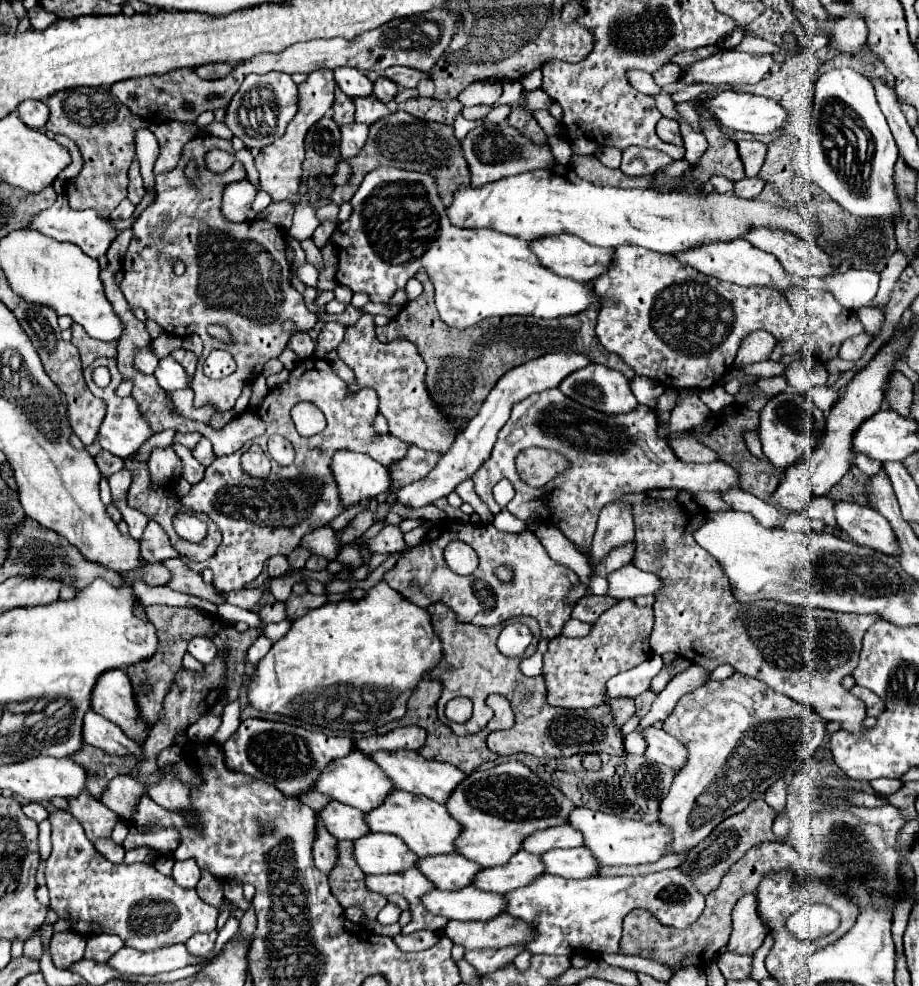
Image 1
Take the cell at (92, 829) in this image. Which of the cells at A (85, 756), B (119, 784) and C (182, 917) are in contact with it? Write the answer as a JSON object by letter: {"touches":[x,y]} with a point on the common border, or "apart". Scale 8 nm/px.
{"A":{"touches":[92,795]},"B":{"touches":[109,808]},"C":{"touches":[81,824]}}

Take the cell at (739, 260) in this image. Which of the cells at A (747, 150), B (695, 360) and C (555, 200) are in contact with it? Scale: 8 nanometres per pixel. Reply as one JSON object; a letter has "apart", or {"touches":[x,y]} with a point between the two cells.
{"A":"apart","B":{"touches":[723,279]},"C":{"touches":[705,244]}}

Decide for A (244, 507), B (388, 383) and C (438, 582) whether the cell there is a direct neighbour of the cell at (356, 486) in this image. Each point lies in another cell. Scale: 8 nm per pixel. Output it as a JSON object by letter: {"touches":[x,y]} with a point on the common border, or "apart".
{"A":{"touches":[331,459]},"B":"apart","C":"apart"}

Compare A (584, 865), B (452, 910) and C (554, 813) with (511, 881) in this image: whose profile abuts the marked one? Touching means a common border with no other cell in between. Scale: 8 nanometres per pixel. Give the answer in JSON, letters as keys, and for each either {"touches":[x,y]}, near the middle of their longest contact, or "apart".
{"A":{"touches":[542,863]},"B":{"touches":[486,890]},"C":{"touches":[502,864]}}

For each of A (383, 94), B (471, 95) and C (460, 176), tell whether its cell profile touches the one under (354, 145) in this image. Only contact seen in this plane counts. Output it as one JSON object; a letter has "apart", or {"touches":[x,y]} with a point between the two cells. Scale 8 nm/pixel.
{"A":"apart","B":"apart","C":{"touches":[363,145]}}

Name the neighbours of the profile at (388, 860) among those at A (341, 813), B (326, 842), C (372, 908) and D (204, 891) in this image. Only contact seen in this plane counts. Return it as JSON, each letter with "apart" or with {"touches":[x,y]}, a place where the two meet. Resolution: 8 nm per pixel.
{"A":{"touches":[361,835]},"B":"apart","C":{"touches":[355,861]},"D":"apart"}

